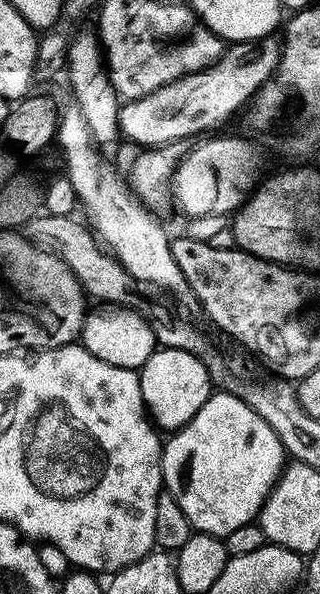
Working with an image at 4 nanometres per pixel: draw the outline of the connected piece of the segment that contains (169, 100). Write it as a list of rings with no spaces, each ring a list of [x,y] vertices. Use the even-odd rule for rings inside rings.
[[[266,36],[265,39],[227,46],[221,58],[212,66],[205,67],[204,70],[194,74],[188,74],[167,86],[161,86],[160,89],[146,94],[143,98],[125,102],[119,113],[121,136],[128,137],[140,144],[140,147],[151,147],[184,141],[189,139],[188,137],[211,132],[208,130],[226,122],[242,105],[244,107],[253,98],[255,92],[270,79],[275,68],[278,67],[280,51],[281,44],[275,36]]]

